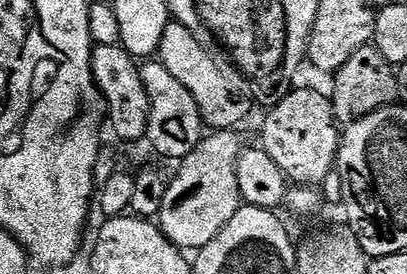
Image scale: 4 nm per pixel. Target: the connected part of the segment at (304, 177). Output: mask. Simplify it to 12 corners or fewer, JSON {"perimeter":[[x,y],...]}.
{"perimeter":[[291,88],[260,147],[291,182],[333,174],[340,126],[318,89]]}

